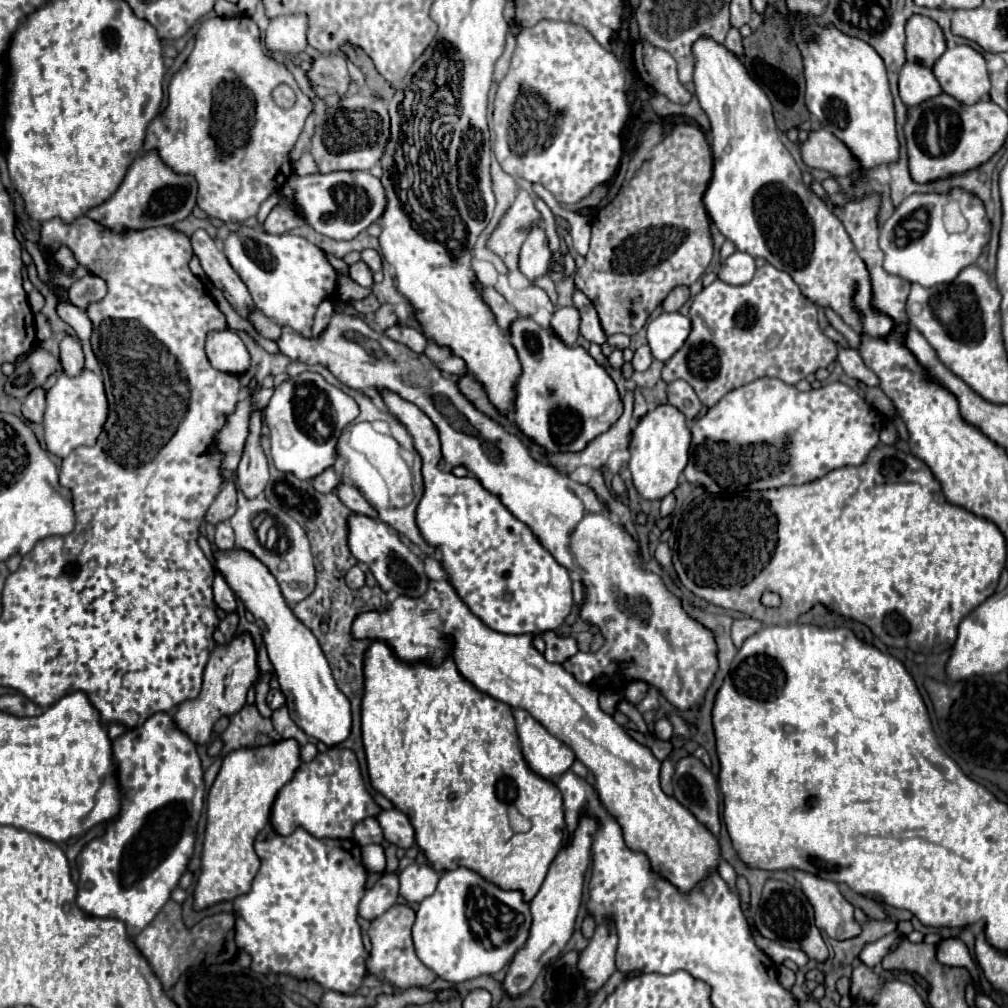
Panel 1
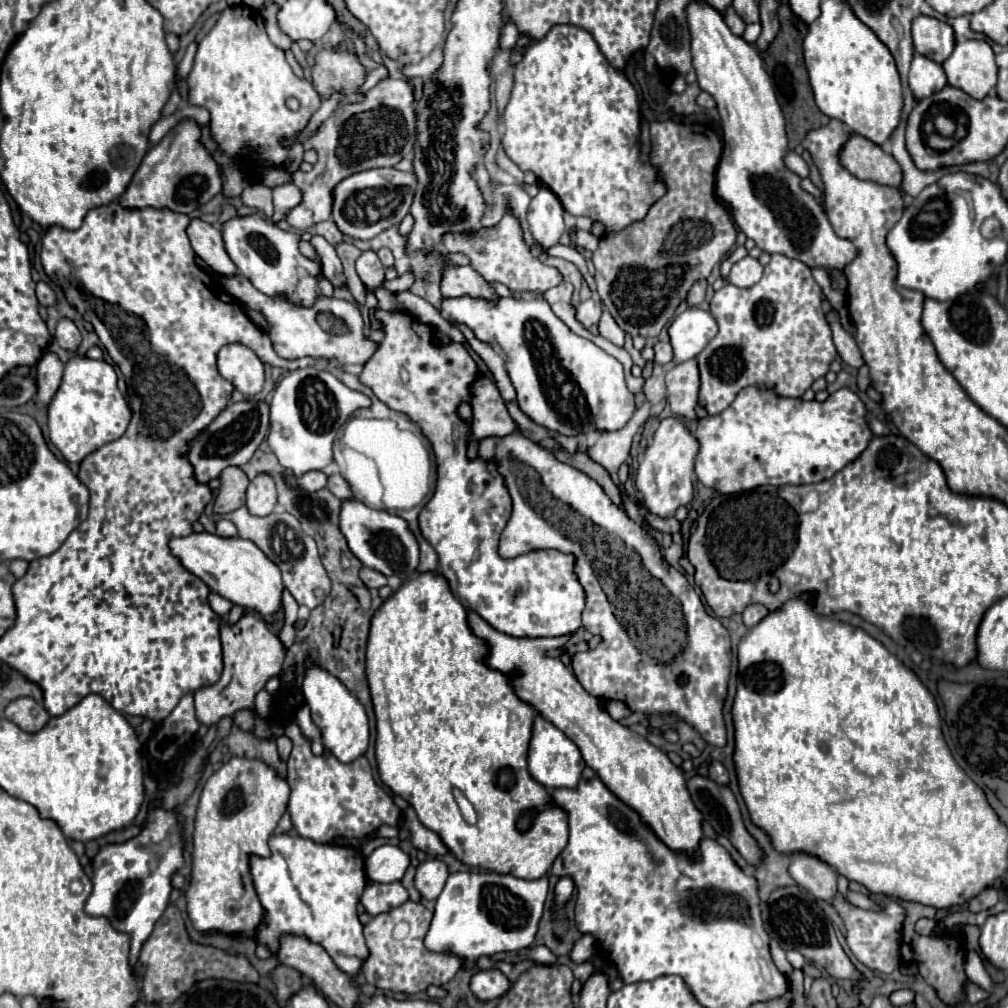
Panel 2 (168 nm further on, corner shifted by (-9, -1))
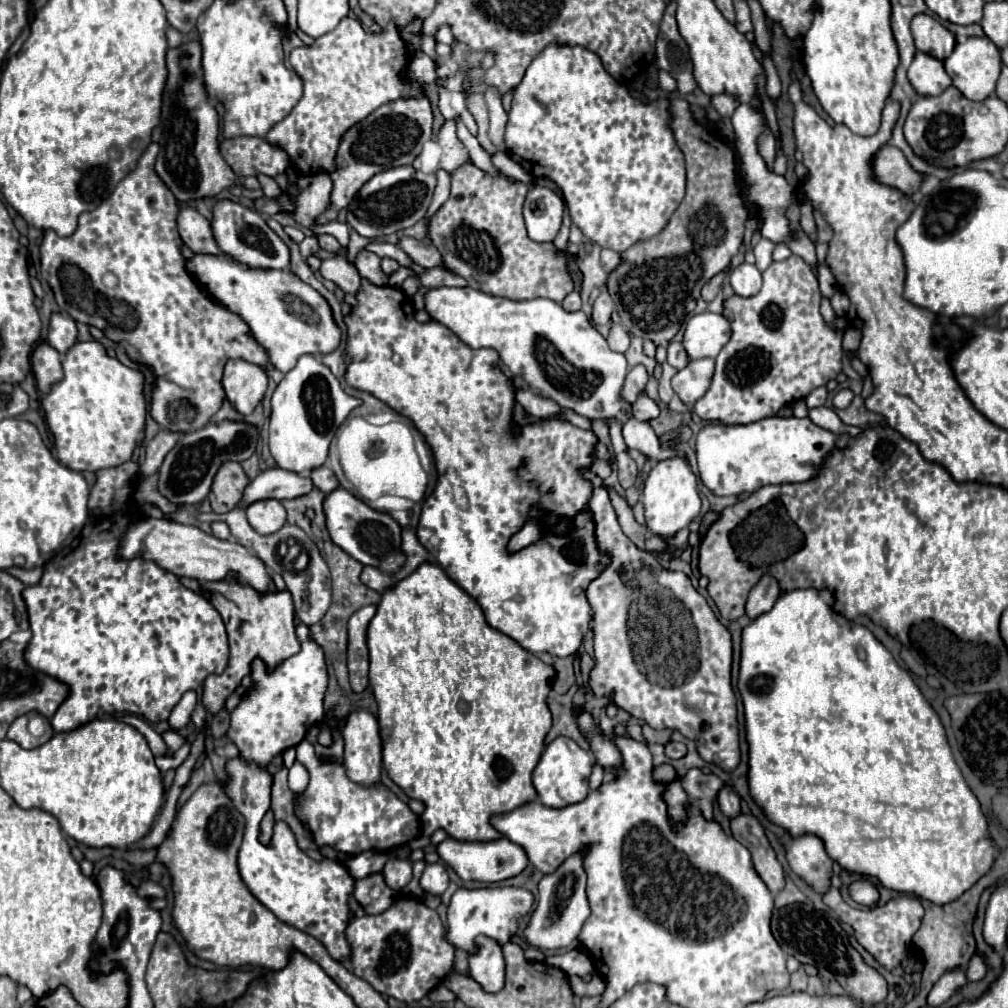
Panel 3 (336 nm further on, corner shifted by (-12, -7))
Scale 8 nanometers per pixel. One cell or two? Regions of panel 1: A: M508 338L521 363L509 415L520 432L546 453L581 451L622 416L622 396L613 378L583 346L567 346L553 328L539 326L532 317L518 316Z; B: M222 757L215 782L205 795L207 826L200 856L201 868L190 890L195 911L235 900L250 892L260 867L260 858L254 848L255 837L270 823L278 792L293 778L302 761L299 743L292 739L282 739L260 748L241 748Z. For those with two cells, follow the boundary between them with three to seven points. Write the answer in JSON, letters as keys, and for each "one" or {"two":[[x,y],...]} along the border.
{"A":"one","B":"one"}

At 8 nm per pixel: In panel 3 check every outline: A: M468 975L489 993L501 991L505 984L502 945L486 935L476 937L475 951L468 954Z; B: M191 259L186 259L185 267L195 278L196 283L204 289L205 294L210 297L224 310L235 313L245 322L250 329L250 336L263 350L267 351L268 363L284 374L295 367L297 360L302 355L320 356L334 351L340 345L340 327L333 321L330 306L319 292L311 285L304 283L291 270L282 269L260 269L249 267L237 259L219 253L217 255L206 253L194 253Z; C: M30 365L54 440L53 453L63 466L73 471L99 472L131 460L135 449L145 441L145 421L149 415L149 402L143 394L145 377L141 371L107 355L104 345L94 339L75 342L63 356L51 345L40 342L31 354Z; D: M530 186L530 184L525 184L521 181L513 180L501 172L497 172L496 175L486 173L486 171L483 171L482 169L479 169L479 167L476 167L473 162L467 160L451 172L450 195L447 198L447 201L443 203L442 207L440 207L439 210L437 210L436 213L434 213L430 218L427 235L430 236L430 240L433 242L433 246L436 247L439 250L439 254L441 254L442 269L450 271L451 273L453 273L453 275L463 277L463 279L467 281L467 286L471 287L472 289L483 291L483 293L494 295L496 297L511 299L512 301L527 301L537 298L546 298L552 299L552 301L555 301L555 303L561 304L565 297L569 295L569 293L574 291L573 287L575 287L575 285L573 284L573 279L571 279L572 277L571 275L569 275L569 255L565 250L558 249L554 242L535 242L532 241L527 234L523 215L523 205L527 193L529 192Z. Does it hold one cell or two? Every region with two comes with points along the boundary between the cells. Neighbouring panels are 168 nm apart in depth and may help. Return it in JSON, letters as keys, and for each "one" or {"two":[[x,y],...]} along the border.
{"A":"one","B":"one","C":{"two":[[62,356],[61,378],[46,393],[41,395]]},"D":"one"}

